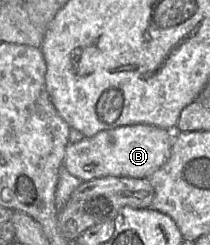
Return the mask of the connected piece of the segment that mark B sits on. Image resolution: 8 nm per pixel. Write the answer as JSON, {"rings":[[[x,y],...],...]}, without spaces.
{"rings":[[[148,124],[103,130],[77,143],[69,143],[65,150],[64,166],[83,182],[105,176],[148,178],[169,159],[173,135],[174,131]]]}

